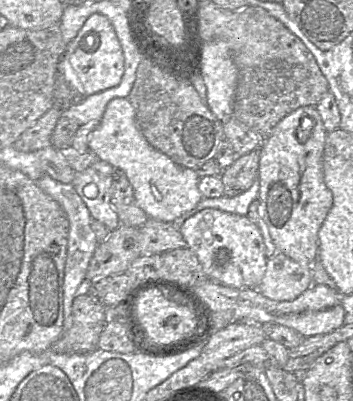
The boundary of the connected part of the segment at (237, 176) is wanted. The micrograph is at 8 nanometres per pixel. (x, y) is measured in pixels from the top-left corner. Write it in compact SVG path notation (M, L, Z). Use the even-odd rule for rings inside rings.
M259 149L237 156L236 160L223 169L220 178L224 186L224 194L234 197L247 191L258 177Z

